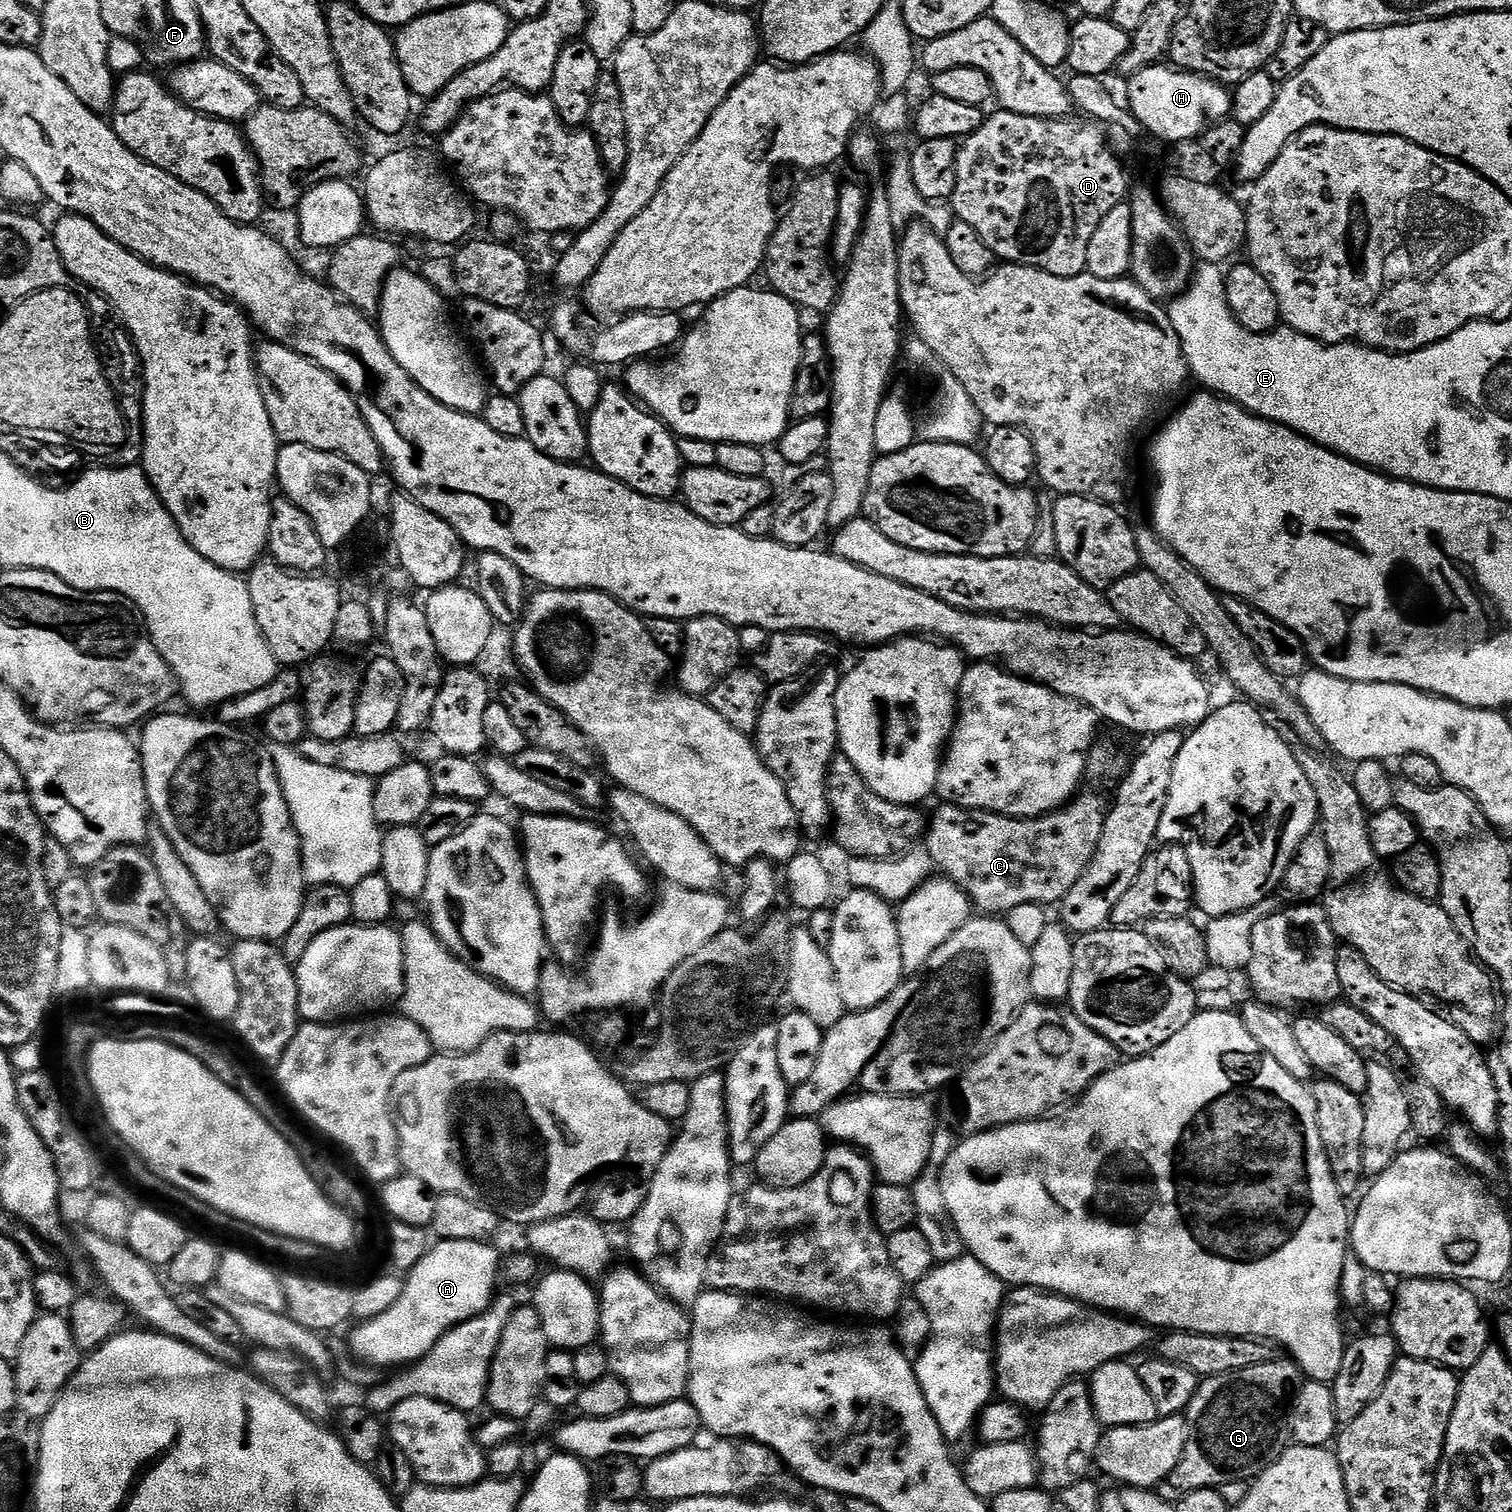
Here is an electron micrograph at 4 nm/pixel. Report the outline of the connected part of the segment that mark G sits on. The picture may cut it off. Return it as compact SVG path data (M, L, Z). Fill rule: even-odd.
M1277 1358L1262 1366L1246 1366L1246 1370L1203 1377L1186 1413L1186 1450L1182 1450L1176 1469L1159 1485L1159 1495L1172 1502L1194 1490L1219 1490L1226 1482L1251 1481L1259 1476L1274 1454L1281 1451L1290 1393L1301 1376L1291 1359Z

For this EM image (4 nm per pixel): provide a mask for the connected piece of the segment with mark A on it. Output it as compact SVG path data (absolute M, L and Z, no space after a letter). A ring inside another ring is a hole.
M440 1240L437 1241L429 1250L422 1260L418 1262L418 1265L405 1277L404 1290L402 1292L402 1297L398 1298L398 1302L391 1307L391 1310L381 1312L376 1317L372 1317L369 1320L361 1321L356 1328L353 1330L350 1336L350 1346L352 1349L351 1353L355 1359L358 1359L361 1363L365 1365L379 1368L378 1366L384 1368L386 1366L398 1366L397 1368L402 1368L405 1366L410 1366L415 1364L417 1361L421 1360L426 1354L434 1348L434 1346L441 1340L441 1338L453 1328L455 1325L460 1325L464 1321L468 1321L472 1317L476 1317L480 1313L484 1313L489 1306L492 1304L496 1297L496 1282L498 1280L498 1272L502 1270L502 1258L500 1260L497 1252L492 1248L492 1244L487 1241L480 1242L469 1242L469 1241L459 1241L454 1242L453 1240Z

